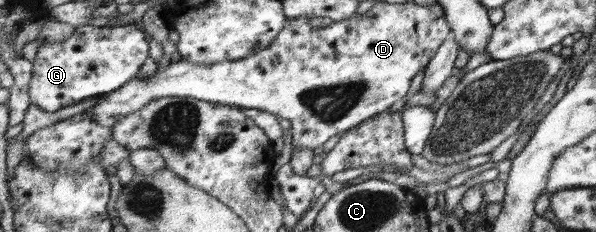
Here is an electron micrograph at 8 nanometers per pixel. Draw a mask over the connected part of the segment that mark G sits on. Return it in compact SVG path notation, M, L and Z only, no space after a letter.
M83 25L74 29L73 35L64 41L57 41L50 45L41 45L37 57L32 63L32 78L29 82L29 99L31 105L37 105L43 111L59 111L61 107L75 105L87 97L100 97L103 94L114 92L140 74L141 65L147 59L147 39L143 31L135 25L122 27L95 27Z

